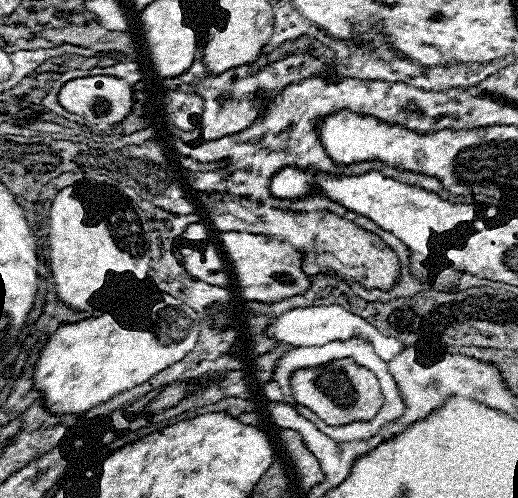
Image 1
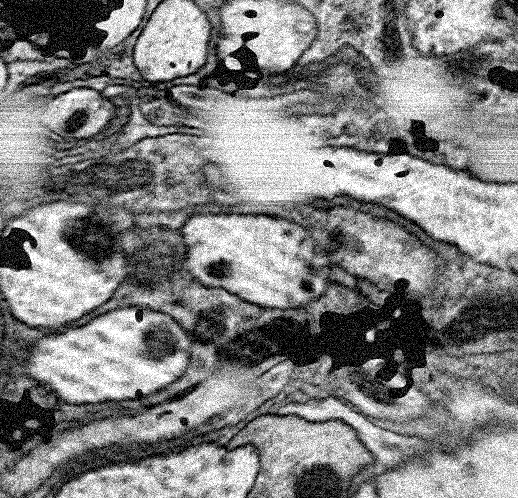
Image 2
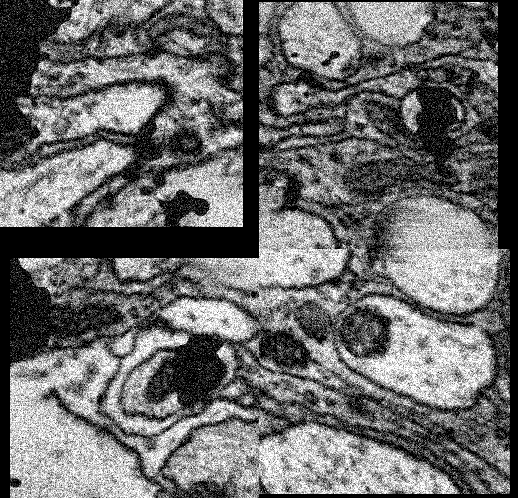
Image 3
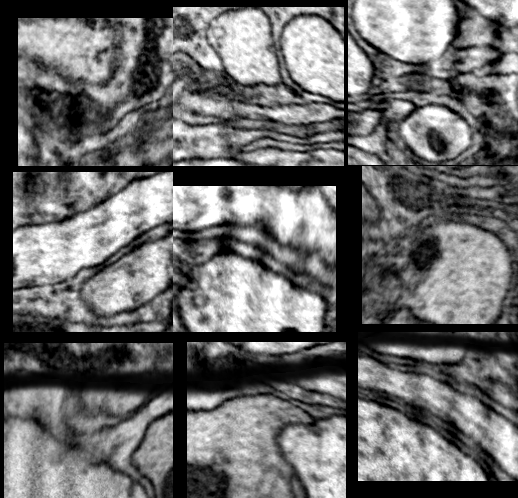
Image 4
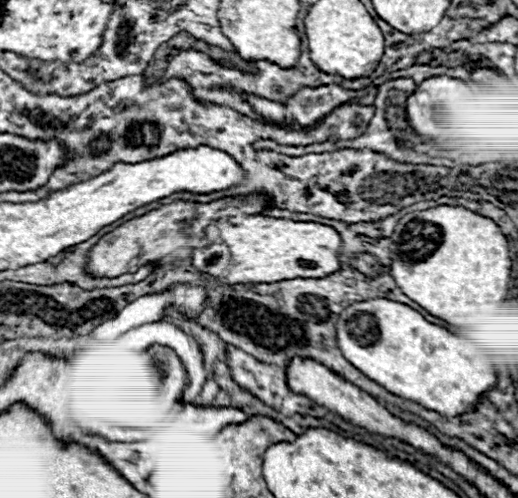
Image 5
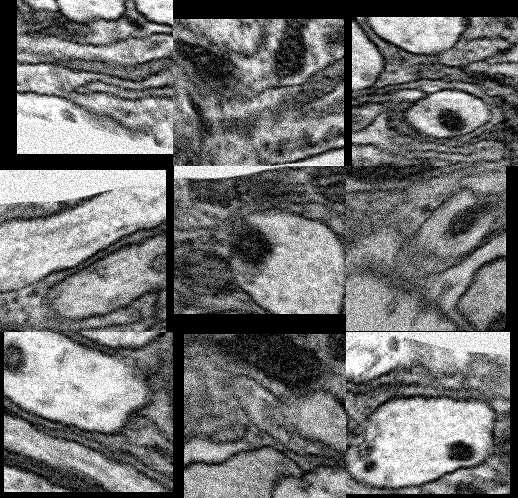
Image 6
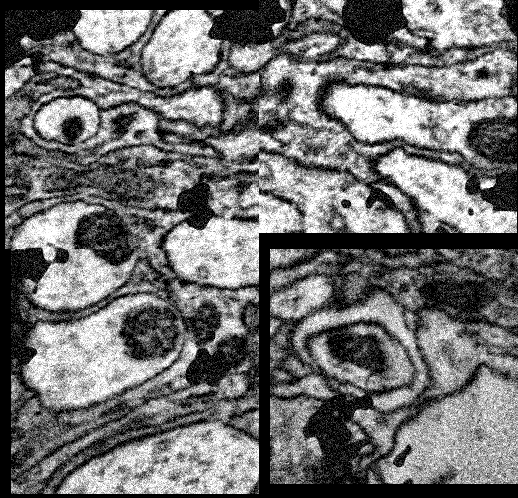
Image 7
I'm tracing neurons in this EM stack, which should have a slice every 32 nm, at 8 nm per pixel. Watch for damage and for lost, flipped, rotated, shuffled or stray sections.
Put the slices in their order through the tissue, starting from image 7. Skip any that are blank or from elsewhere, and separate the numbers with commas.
7, 3, 1, 5, 2, 6, 4

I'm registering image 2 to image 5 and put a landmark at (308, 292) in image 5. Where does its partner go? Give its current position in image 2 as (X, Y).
(213, 309)

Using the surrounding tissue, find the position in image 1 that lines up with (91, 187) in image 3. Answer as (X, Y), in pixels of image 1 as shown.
(385, 224)

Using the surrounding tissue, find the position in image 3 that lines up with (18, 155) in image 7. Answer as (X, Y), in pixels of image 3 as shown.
(483, 147)

